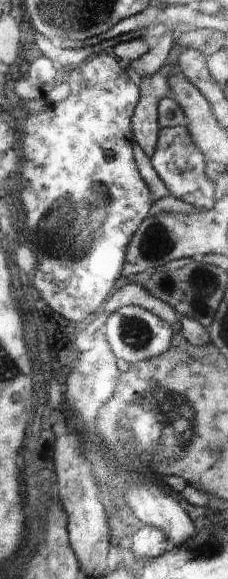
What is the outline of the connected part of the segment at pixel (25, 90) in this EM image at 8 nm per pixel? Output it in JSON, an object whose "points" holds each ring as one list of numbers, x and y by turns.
{"points":[[41,56,33,62,29,76,23,78,23,84,19,80,19,96,23,94,25,100,45,98,49,94,49,88,53,90,57,86,57,70,51,58]]}

